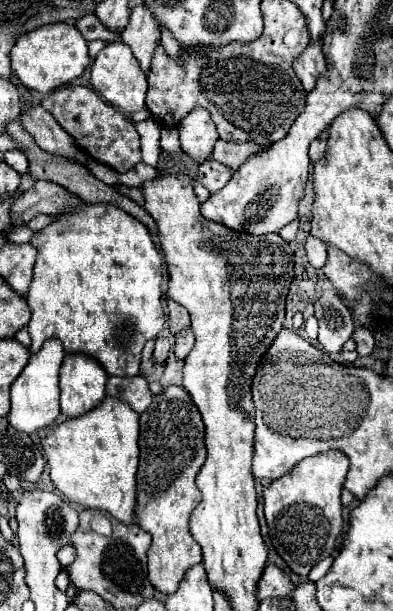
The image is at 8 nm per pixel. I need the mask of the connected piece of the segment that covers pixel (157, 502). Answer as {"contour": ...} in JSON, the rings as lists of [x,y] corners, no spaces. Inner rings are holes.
{"contour":[[[168,386],[156,394],[152,404],[140,414],[138,446],[140,466],[136,476],[136,522],[152,536],[148,550],[148,576],[156,590],[162,594],[172,594],[178,588],[184,572],[202,562],[202,548],[192,538],[188,520],[200,502],[200,492],[194,484],[194,478],[206,458],[204,424],[196,404],[182,386]]]}

